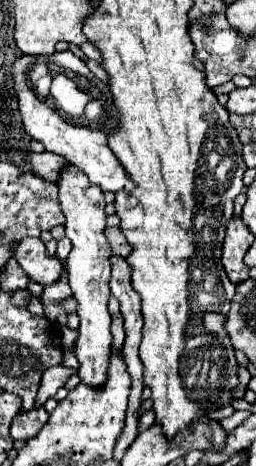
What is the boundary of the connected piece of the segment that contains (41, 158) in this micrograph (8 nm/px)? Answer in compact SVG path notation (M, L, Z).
M31 152L29 162L37 176L41 176L43 180L49 180L49 182L57 182L57 176L61 174L65 158L53 154L53 152L41 152L41 154Z

